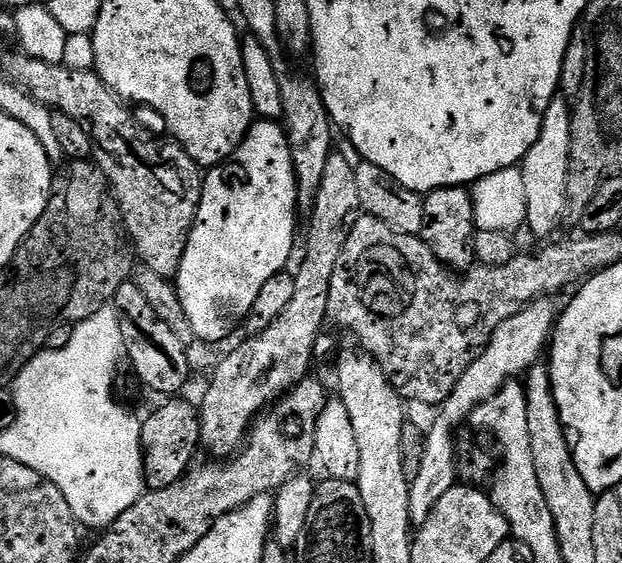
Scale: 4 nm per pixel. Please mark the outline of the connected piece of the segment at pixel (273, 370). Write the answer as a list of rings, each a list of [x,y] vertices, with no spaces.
[[[332,152],[325,163],[325,175],[313,198],[315,210],[311,213],[311,226],[307,229],[307,254],[303,266],[294,274],[295,294],[289,307],[269,327],[260,333],[248,336],[244,345],[239,345],[231,354],[220,360],[213,371],[211,386],[201,404],[202,440],[216,441],[214,456],[227,459],[244,448],[253,422],[268,407],[308,376],[311,360],[315,357],[315,344],[323,324],[328,324],[327,304],[333,267],[337,255],[347,242],[347,231],[360,212],[357,195],[355,165],[339,154]]]

